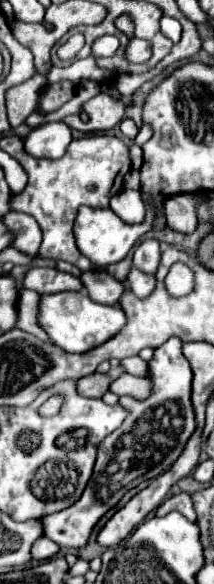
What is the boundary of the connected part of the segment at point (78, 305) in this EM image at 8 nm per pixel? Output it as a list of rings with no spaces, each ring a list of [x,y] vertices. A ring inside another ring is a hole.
[[[82,292],[44,294],[38,300],[38,326],[64,352],[72,352],[72,354],[88,352],[110,340],[116,332],[122,330],[124,324],[126,324],[126,316],[120,306],[96,304],[88,298],[88,294]]]

